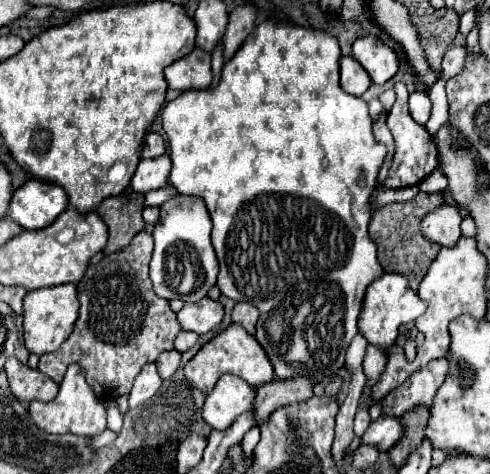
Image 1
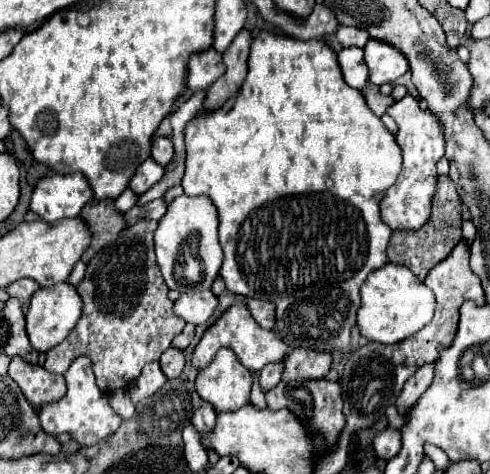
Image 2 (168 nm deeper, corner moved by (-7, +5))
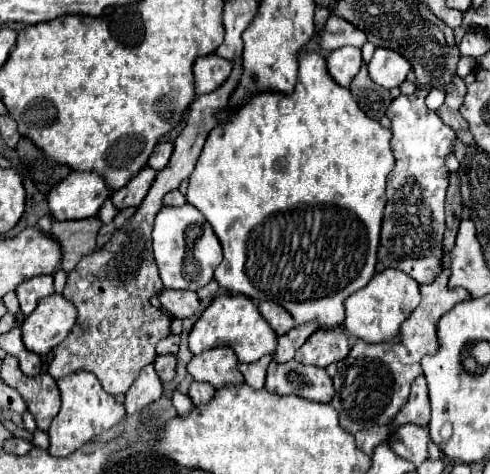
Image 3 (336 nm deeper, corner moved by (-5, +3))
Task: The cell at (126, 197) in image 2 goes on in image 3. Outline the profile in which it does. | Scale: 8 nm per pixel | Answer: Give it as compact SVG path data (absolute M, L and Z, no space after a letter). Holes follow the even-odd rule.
M107 199L105 205L103 205L101 211L99 211L99 219L101 219L101 223L103 223L103 225L105 225L105 223L111 223L115 215L117 215L117 209L115 209L115 205L111 203L111 199Z

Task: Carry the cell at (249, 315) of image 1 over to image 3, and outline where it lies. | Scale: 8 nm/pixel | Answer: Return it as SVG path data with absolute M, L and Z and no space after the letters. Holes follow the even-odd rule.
M261 301L261 303L259 303L259 311L261 311L261 315L265 317L265 321L273 327L273 331L275 331L279 337L285 335L289 329L295 327L293 317L291 317L281 305L277 305L277 303L273 303L273 301Z

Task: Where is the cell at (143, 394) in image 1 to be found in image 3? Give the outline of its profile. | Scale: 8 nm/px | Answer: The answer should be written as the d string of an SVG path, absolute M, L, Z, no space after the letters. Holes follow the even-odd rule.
M147 365L139 373L139 377L133 381L133 385L127 389L123 407L125 407L127 415L133 415L135 411L139 411L139 409L147 407L149 403L157 401L161 397L161 393L163 393L163 383L157 377L153 365Z

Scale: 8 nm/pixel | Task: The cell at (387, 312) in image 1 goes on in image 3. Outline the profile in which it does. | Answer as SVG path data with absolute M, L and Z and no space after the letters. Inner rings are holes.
M387 269L383 273L377 273L369 281L369 285L365 285L359 291L355 291L345 301L347 317L345 317L343 325L345 325L347 333L351 333L353 337L363 339L367 343L387 341L387 339L391 339L391 337L397 335L397 329L415 311L415 307L419 305L419 301L421 301L421 295L419 295L417 281L413 281L413 277L405 275L403 271Z

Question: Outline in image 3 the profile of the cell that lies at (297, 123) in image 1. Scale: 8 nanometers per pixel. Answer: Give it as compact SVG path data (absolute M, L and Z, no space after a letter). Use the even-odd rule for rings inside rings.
M301 53L299 57L299 77L295 91L291 95L281 93L263 93L257 97L251 97L243 107L237 109L237 113L231 117L227 125L215 127L207 143L201 151L201 157L197 161L195 171L189 177L189 189L187 189L187 201L195 205L205 219L211 223L215 235L221 241L223 247L223 261L215 269L217 283L231 291L231 293L243 293L251 297L253 301L275 301L281 307L285 307L295 323L307 323L311 319L319 321L319 327L337 327L345 319L345 307L343 301L365 287L369 279L375 273L375 261L377 261L377 245L379 245L379 231L381 231L381 219L385 209L385 179L393 171L395 157L391 151L391 129L385 129L379 121L371 121L353 101L349 95L349 89L337 87L337 83L329 77L325 59L319 53Z

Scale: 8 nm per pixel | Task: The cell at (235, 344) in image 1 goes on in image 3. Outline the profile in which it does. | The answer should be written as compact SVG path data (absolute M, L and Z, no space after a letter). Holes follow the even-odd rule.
M221 293L213 299L213 303L201 313L197 323L191 329L189 335L189 349L193 355L213 349L217 345L227 345L235 351L241 363L253 363L259 361L263 355L269 355L277 347L277 335L269 327L269 323L259 315L257 303L253 303L245 295L233 295L233 293Z

